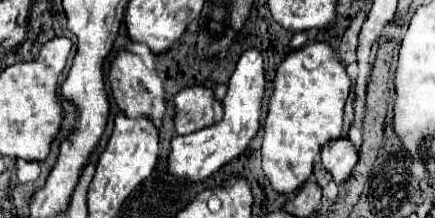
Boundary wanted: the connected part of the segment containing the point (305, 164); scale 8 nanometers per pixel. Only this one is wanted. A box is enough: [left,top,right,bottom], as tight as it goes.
[261,42,351,194]

